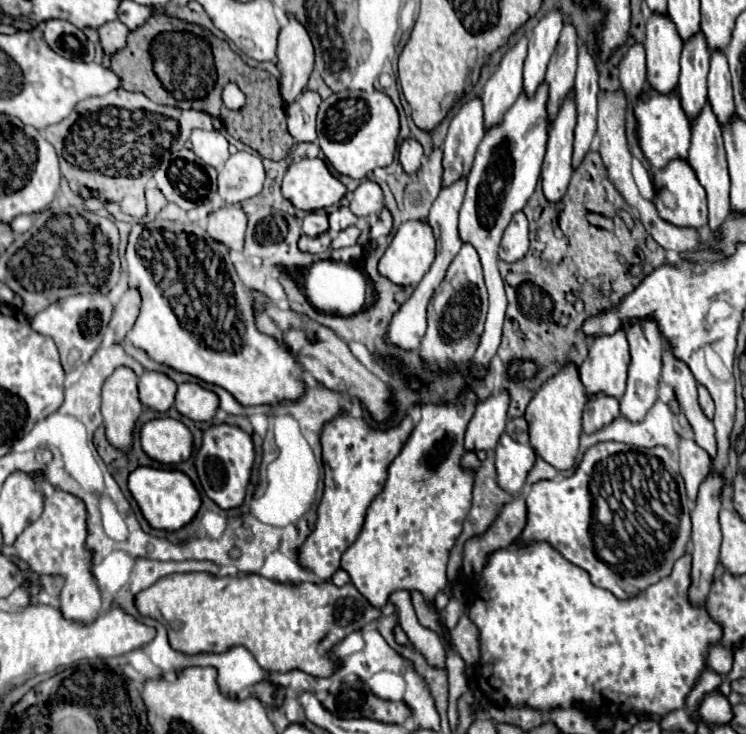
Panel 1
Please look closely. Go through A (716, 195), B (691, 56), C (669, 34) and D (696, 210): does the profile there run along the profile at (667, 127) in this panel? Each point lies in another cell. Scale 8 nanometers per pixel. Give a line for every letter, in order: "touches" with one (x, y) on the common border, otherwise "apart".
A: touches (690, 139)
B: touches (681, 105)
C: touches (659, 91)
D: touches (669, 162)

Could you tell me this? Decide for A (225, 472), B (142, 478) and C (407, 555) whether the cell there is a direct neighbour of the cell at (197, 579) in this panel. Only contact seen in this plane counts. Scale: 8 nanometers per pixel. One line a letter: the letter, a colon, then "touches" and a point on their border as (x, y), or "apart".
A: apart
B: apart
C: touches (367, 598)

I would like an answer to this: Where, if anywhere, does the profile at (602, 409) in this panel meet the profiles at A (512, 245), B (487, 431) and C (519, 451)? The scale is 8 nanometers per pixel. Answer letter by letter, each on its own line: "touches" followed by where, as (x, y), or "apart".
A: apart
B: apart
C: apart

